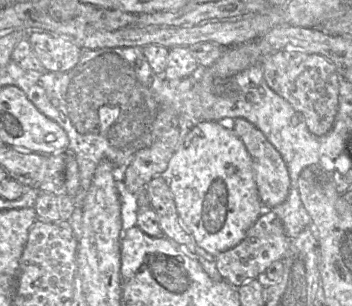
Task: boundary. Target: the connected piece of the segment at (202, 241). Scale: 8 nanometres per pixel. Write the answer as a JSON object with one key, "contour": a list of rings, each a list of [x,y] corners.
{"contour":[[[201,122],[193,126],[171,157],[164,173],[166,172],[171,174],[167,185],[173,194],[182,225],[197,246],[212,256],[239,244],[265,210],[259,198],[249,152],[233,130],[228,130],[217,122]]]}

